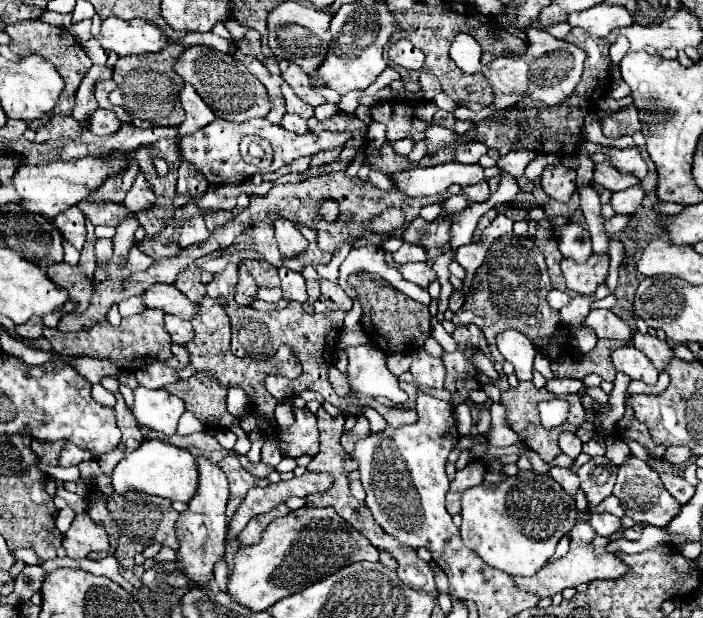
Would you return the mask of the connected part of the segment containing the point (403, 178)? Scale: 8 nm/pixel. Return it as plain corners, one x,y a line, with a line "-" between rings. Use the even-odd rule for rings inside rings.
445,163
435,167
415,167
411,171
399,171
389,175
393,185
407,197
431,197
441,195
447,187
455,185
475,185
485,179
481,165
463,165
463,163

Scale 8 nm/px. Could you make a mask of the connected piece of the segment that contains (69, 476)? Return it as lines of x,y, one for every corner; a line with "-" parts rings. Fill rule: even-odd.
38,463
38,469
45,474
50,475
55,480
61,482
76,481
80,477
80,472
77,466
61,467
61,466
47,466

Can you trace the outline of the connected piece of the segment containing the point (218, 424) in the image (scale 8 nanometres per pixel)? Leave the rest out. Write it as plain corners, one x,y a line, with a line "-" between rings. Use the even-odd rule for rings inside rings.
195,373
185,381
177,381
165,387
171,395
177,395
185,401
185,409
193,413
205,427
227,429
237,421
227,411
227,387
219,385
215,379
209,379
207,373

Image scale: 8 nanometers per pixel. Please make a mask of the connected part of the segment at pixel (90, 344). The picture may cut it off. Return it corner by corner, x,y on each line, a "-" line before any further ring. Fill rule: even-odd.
145,309
142,313
123,317
119,327
113,327
107,319
97,323
95,327
79,333
61,333
57,329
43,329
43,335
51,341
53,351
59,355
85,355
95,359
109,359
121,371
137,371
155,361
169,359
171,353
171,339
164,329
165,313
159,309

